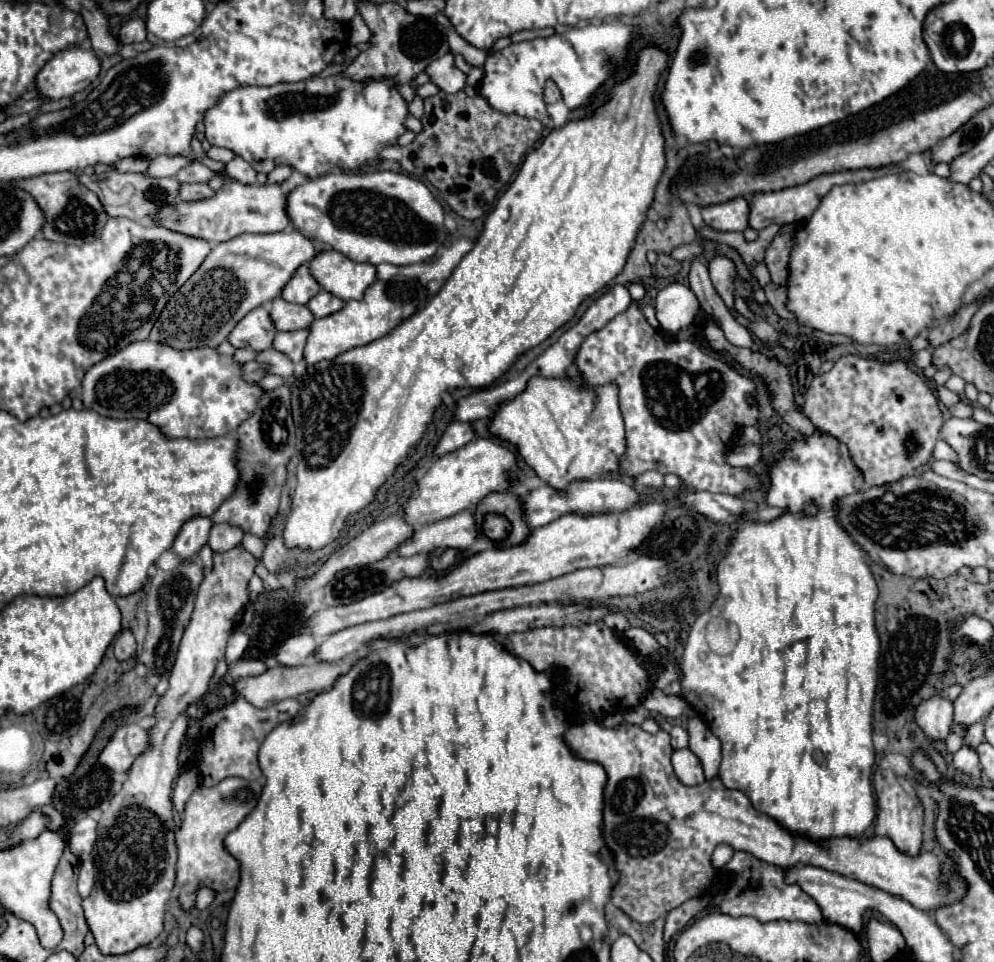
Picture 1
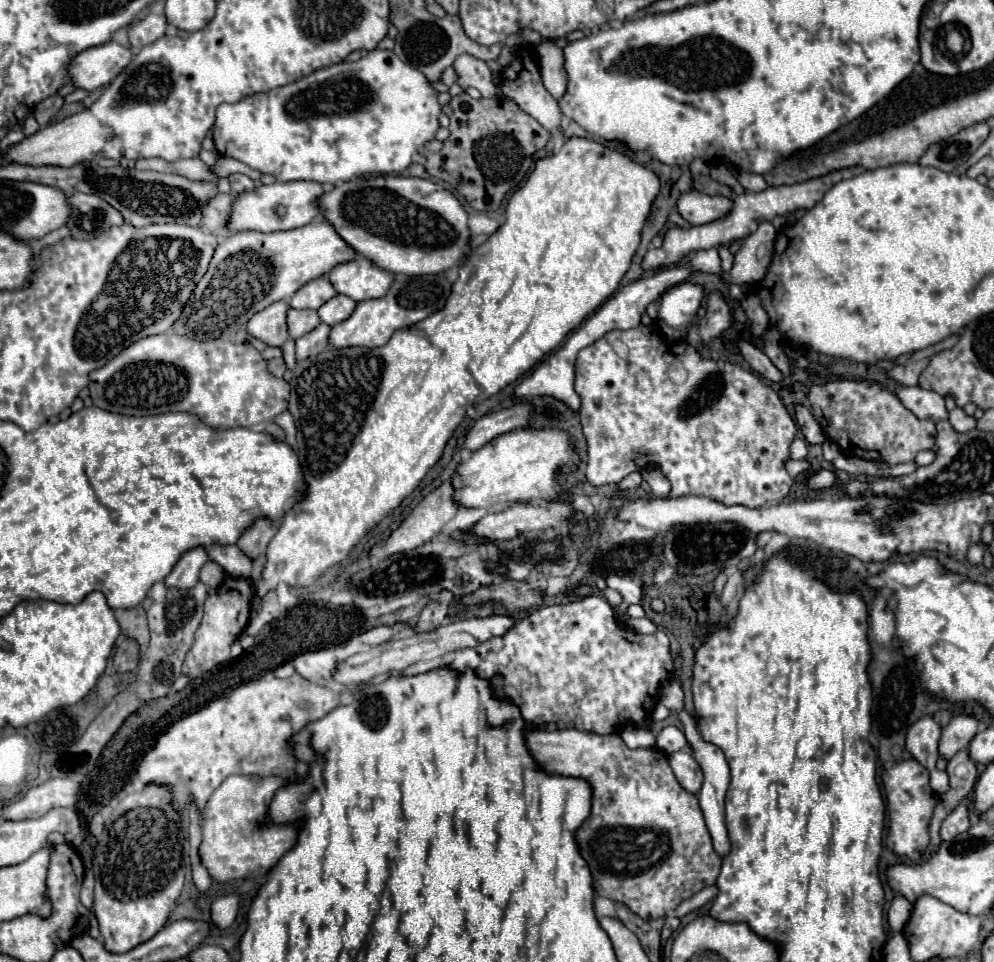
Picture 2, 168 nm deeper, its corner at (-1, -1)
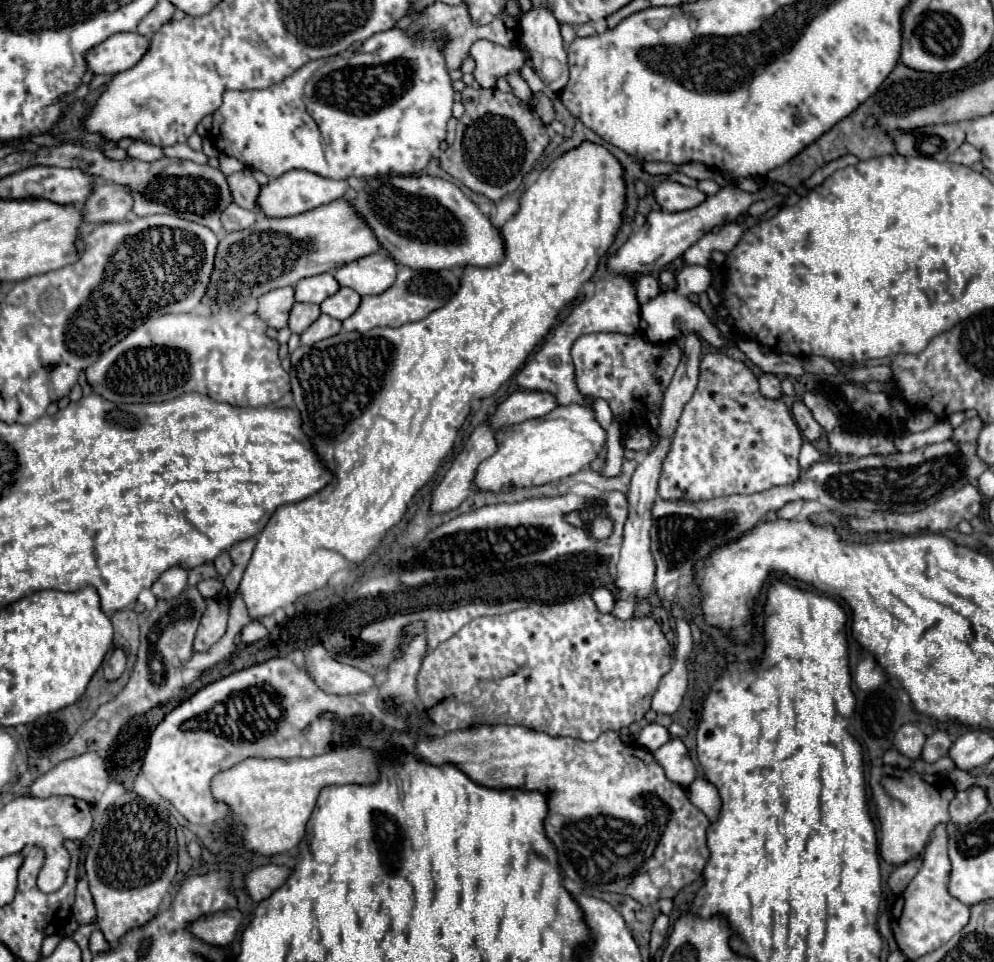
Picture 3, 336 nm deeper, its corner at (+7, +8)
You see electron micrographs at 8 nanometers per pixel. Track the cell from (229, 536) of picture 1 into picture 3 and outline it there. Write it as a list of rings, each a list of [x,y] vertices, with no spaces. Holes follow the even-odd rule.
[[[228,553],[218,555],[218,557],[214,559],[214,567],[216,567],[216,573],[218,573],[218,575],[226,577],[226,575],[230,573],[230,569],[232,569],[232,559],[228,557]]]

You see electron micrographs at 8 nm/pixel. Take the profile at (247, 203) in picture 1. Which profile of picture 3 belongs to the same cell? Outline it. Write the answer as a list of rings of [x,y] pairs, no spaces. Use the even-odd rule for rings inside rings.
[[[288,171],[282,177],[278,177],[262,187],[262,191],[258,195],[258,205],[262,207],[266,217],[290,217],[290,215],[306,213],[306,211],[326,205],[330,201],[336,201],[336,199],[344,197],[348,189],[350,189],[350,185],[346,179],[334,181],[334,179],[326,179],[320,175],[312,175],[310,171]]]

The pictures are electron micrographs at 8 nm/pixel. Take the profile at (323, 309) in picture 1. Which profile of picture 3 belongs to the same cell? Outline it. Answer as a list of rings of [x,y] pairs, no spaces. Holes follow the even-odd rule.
[[[342,287],[336,295],[328,297],[328,299],[320,305],[320,309],[322,309],[322,313],[326,313],[326,315],[330,315],[330,317],[334,317],[334,319],[344,321],[344,319],[348,319],[348,317],[358,309],[360,299],[362,299],[362,297],[360,297],[354,289]]]

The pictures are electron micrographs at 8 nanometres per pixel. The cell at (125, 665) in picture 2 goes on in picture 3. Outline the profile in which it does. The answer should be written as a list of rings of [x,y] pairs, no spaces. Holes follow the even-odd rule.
[[[116,649],[110,657],[108,657],[108,661],[104,663],[104,677],[106,677],[106,681],[116,681],[122,673],[124,673],[124,669],[126,669],[126,655],[124,655],[124,651],[122,649]]]

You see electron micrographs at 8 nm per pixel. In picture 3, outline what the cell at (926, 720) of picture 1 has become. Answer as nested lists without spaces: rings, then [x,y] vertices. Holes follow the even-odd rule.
[[[908,723],[908,725],[902,725],[902,727],[896,731],[894,749],[896,749],[898,753],[902,753],[904,757],[908,757],[908,759],[918,759],[920,753],[922,753],[924,741],[926,741],[924,733],[922,733],[916,725]]]

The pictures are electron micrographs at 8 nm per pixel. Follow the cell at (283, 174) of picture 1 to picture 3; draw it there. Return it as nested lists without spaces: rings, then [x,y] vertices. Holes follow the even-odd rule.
[[[221,154],[221,156],[219,157],[219,163],[221,171],[226,176],[245,168],[245,166],[236,158],[229,157],[225,154]]]

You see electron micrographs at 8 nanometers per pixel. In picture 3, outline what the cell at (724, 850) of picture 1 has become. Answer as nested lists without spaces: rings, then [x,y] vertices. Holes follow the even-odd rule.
[[[696,779],[694,783],[690,783],[686,787],[686,795],[710,821],[714,821],[718,817],[720,797],[718,797],[718,791],[712,783],[708,783],[706,779]]]

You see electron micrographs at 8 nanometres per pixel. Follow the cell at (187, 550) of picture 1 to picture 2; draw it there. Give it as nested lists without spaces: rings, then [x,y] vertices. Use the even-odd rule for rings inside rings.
[[[204,546],[190,548],[188,552],[182,554],[182,558],[172,568],[172,572],[164,578],[164,582],[174,588],[192,588],[198,582],[198,572],[206,560],[208,560],[208,554]]]

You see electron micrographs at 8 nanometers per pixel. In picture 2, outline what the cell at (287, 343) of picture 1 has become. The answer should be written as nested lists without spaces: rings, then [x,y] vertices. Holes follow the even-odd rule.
[[[318,324],[312,332],[300,336],[300,340],[296,340],[296,360],[304,360],[308,356],[316,356],[316,352],[324,352],[324,348],[328,348],[328,332],[328,324]]]

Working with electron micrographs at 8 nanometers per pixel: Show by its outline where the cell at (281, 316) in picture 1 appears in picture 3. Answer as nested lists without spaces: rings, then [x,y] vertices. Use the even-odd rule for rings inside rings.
[[[294,303],[292,311],[290,311],[290,321],[288,327],[292,329],[292,333],[304,333],[316,319],[320,317],[320,305],[312,305],[312,303]]]

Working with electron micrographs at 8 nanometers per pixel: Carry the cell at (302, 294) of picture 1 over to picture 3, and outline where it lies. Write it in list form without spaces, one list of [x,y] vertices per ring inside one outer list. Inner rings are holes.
[[[324,273],[324,275],[314,275],[312,279],[302,279],[300,283],[296,283],[296,301],[304,301],[304,303],[322,303],[326,297],[334,295],[340,289],[338,281],[334,279],[332,273]]]

